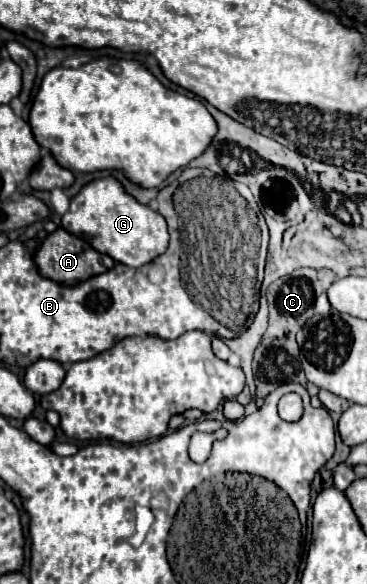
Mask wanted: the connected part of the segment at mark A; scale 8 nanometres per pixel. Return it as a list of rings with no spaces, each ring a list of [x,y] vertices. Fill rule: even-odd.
[[[56,229],[54,233],[50,233],[42,243],[40,247],[36,249],[34,253],[34,261],[36,261],[36,267],[40,271],[42,277],[46,279],[52,279],[56,283],[62,283],[62,285],[76,285],[76,283],[82,283],[94,275],[100,275],[100,273],[106,273],[114,267],[114,259],[110,259],[108,255],[102,255],[98,251],[92,249],[90,243],[86,243],[84,239],[64,231],[64,229]]]

